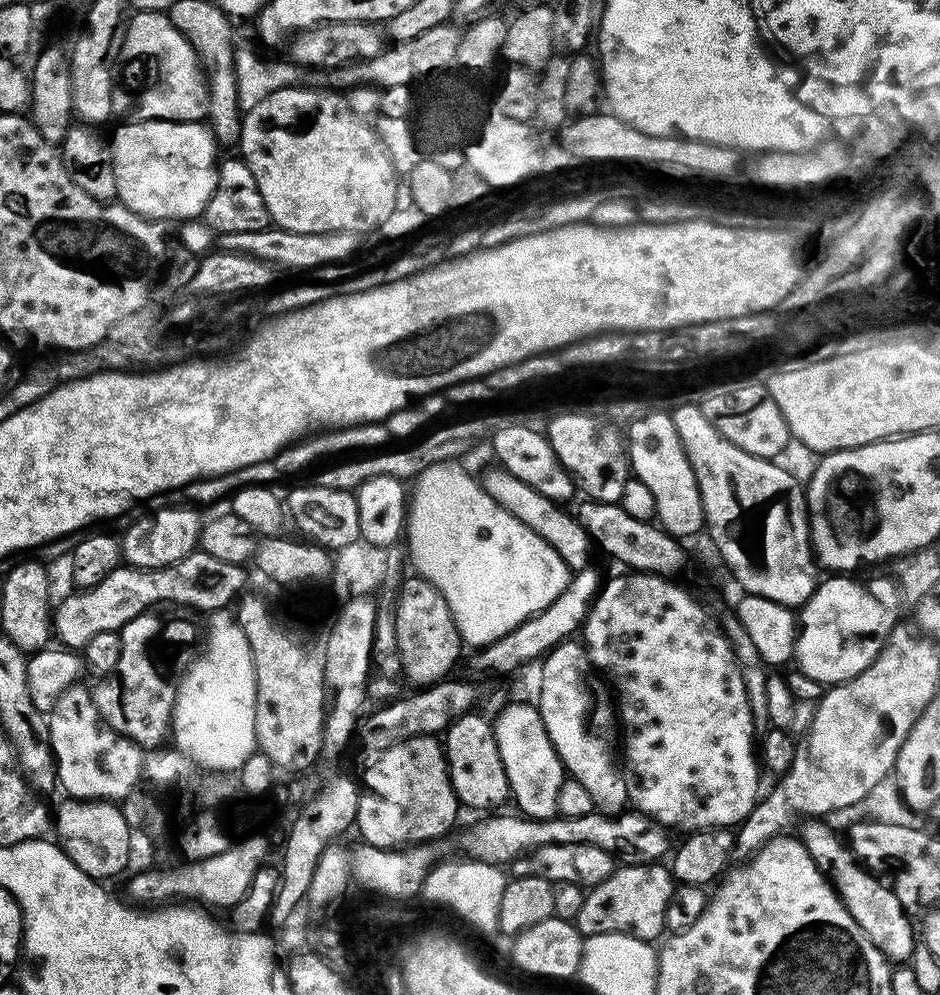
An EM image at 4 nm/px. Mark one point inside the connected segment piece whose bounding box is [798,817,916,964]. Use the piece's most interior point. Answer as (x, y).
(875, 907)

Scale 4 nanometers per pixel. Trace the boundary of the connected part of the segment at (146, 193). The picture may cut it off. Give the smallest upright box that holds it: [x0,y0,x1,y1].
[110,119,216,222]

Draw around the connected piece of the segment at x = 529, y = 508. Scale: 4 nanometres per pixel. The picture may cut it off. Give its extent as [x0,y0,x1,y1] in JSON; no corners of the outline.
[482,466,594,570]

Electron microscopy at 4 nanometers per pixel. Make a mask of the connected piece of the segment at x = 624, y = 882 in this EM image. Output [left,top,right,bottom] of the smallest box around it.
[574,863,674,941]

